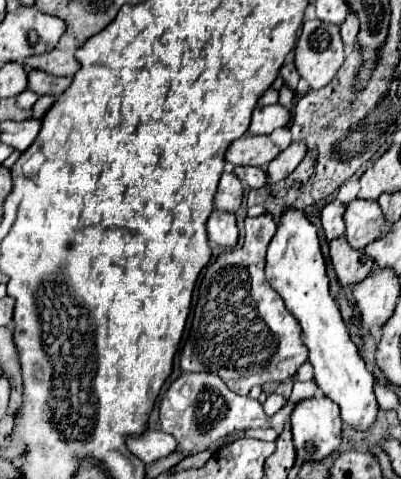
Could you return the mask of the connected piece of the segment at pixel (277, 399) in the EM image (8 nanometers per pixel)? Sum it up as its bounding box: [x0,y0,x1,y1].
[263,394,286,415]

